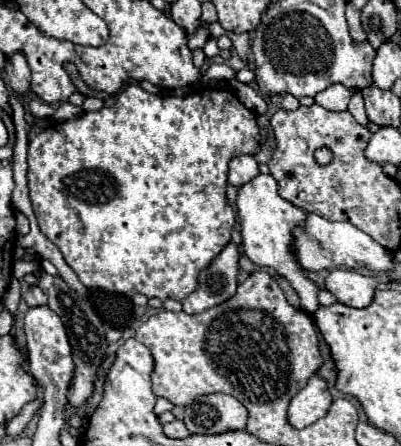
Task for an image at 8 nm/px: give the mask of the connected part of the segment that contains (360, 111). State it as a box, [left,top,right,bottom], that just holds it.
[349,88,369,122]

